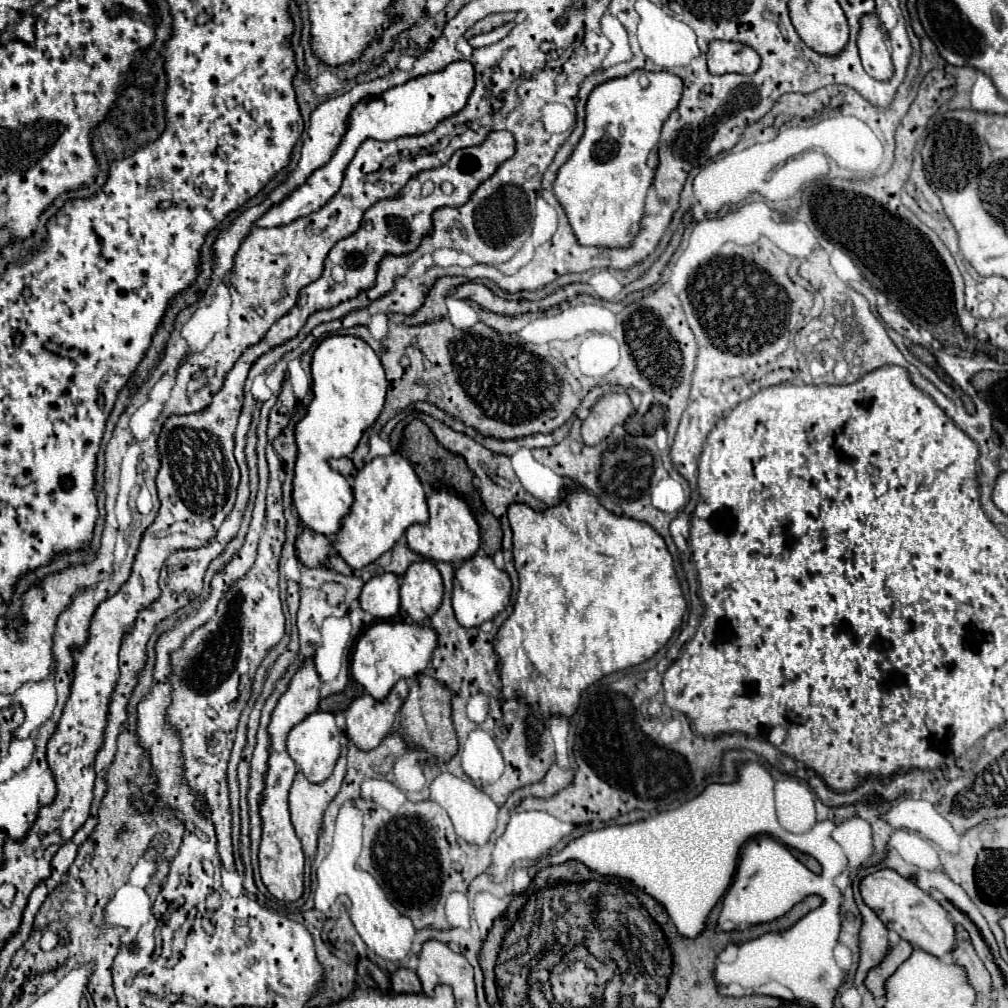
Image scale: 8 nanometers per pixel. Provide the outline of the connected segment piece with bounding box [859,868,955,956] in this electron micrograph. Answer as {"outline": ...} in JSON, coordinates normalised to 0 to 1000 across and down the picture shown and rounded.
{"outline":[[[876,861],[858,869],[852,875],[852,883],[854,883],[856,895],[862,901],[866,901],[866,905],[870,905],[872,913],[880,919],[880,923],[890,925],[896,933],[906,935],[914,942],[928,946],[928,948],[936,948],[938,944],[945,942],[947,917],[941,913],[934,897],[928,895],[920,885],[916,885],[908,875],[892,869],[884,861]]]}

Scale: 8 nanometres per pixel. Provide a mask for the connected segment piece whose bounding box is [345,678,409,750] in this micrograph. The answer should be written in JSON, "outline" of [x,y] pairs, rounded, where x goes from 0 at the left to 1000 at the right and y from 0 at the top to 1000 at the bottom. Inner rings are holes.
{"outline":[[[398,673],[382,694],[372,694],[366,688],[356,690],[344,702],[344,724],[342,728],[350,734],[350,738],[358,744],[368,744],[376,740],[376,736],[388,726],[392,716],[392,706],[398,702],[406,683]]]}

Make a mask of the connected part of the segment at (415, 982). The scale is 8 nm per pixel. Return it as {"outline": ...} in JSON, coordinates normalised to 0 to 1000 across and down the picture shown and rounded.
{"outline":[[[398,958],[388,966],[388,982],[390,984],[418,984],[418,974],[410,962]]]}

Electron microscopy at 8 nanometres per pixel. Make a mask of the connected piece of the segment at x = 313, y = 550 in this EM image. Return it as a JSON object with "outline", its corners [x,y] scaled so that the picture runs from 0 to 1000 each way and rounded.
{"outline":[[[305,524],[299,528],[299,532],[295,532],[295,552],[299,560],[307,563],[318,562],[326,548],[328,548],[328,538],[322,530],[316,530]]]}

